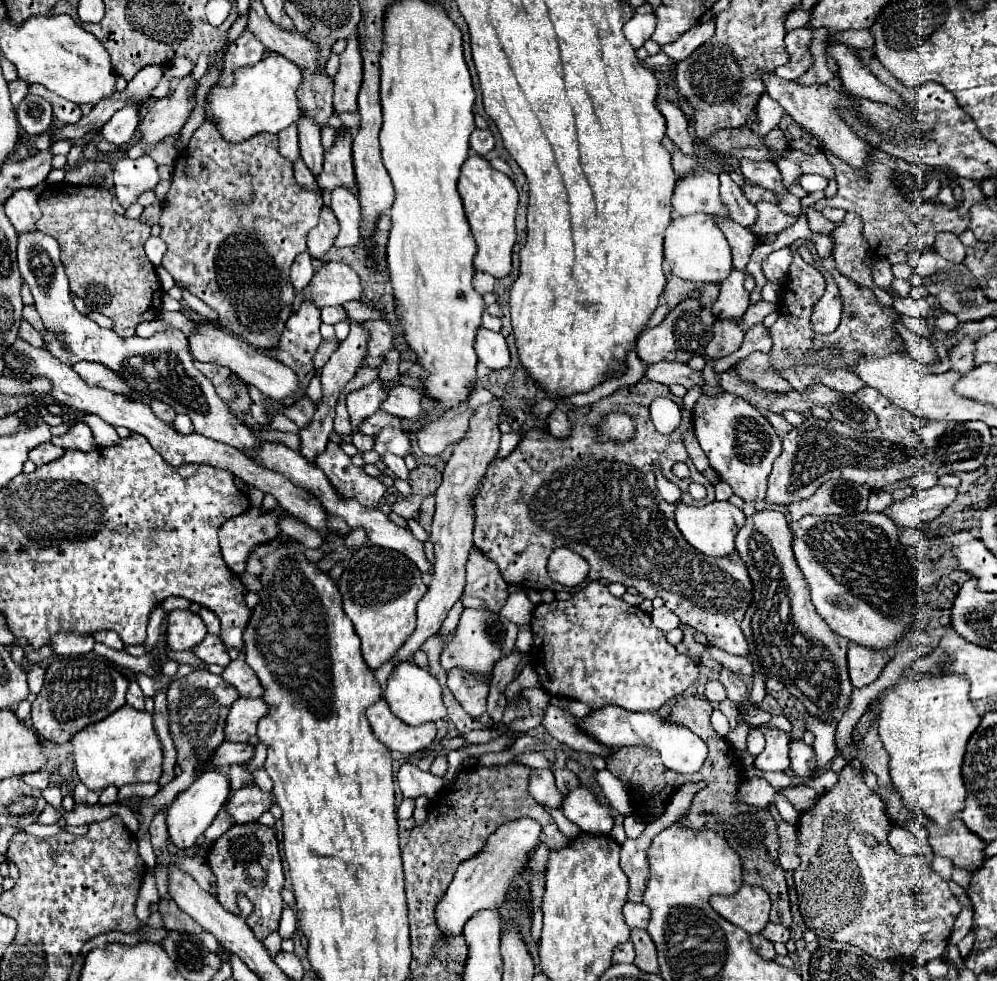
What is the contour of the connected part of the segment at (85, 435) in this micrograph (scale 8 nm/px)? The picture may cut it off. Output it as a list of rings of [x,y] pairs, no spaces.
[[[76,422],[68,428],[66,434],[62,436],[52,436],[52,444],[60,446],[64,450],[68,448],[76,448],[76,450],[94,450],[96,448],[96,440],[94,434],[90,430],[90,426],[86,422]]]

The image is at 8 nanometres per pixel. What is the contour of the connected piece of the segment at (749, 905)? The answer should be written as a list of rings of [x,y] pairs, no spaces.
[[[744,884],[734,896],[712,896],[710,906],[728,922],[740,926],[750,936],[760,934],[768,924],[770,896],[760,886]]]

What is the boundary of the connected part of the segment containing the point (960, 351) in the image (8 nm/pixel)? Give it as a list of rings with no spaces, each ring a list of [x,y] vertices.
[[[964,338],[960,340],[960,344],[954,348],[954,354],[950,354],[950,364],[952,370],[966,374],[970,372],[976,364],[974,364],[974,344],[978,338]]]

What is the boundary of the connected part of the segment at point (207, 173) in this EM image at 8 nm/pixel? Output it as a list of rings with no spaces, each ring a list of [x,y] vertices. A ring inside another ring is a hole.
[[[204,122],[190,138],[174,164],[172,186],[162,204],[160,238],[168,244],[162,266],[176,284],[204,300],[220,314],[218,324],[254,348],[272,348],[284,330],[294,288],[288,272],[294,258],[306,250],[306,236],[318,224],[322,208],[320,190],[302,188],[294,180],[292,162],[278,152],[278,136],[258,134],[242,144],[222,142],[214,122]]]

